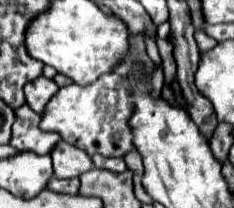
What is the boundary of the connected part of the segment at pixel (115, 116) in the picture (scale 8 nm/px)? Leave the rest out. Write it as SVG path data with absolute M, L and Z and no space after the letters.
M109 72L87 86L79 86L79 84L63 86L45 104L39 128L45 132L49 130L59 132L65 142L85 150L89 156L93 154L125 156L129 150L133 150L131 130L127 126L127 120L131 118L131 110L133 110L133 102L131 102L131 92L127 88L127 80L115 72Z

